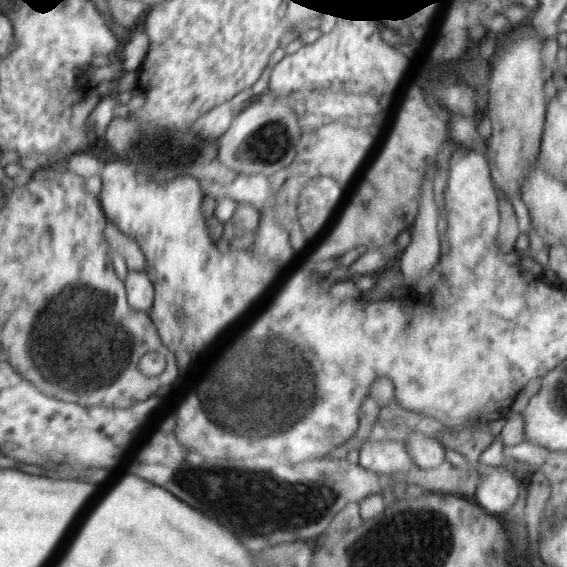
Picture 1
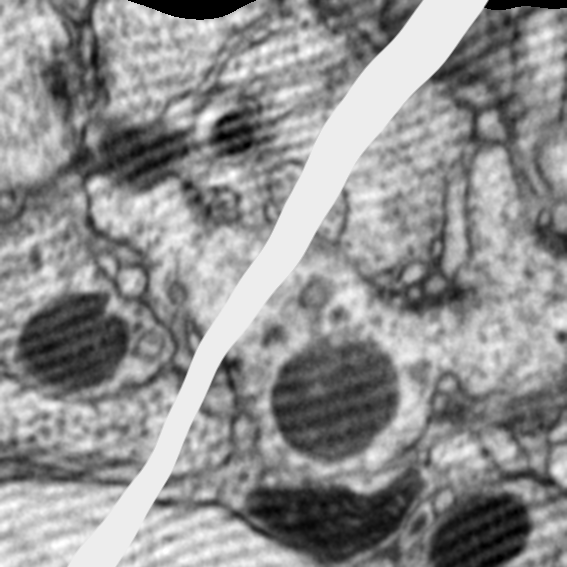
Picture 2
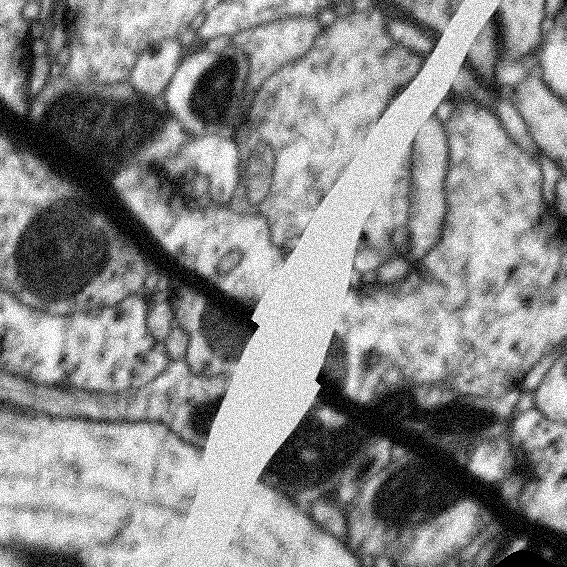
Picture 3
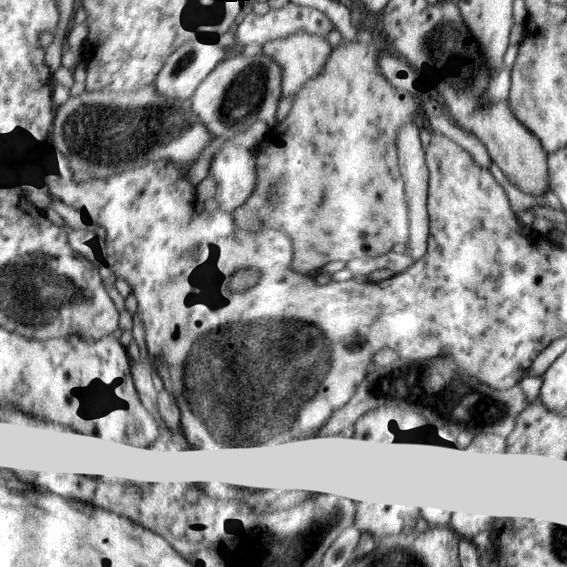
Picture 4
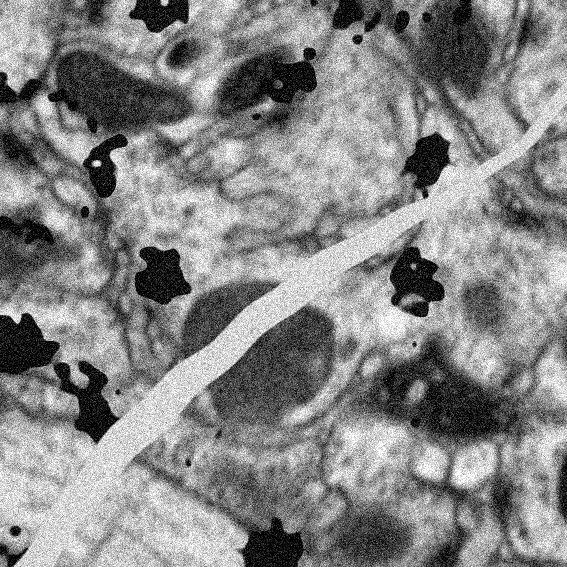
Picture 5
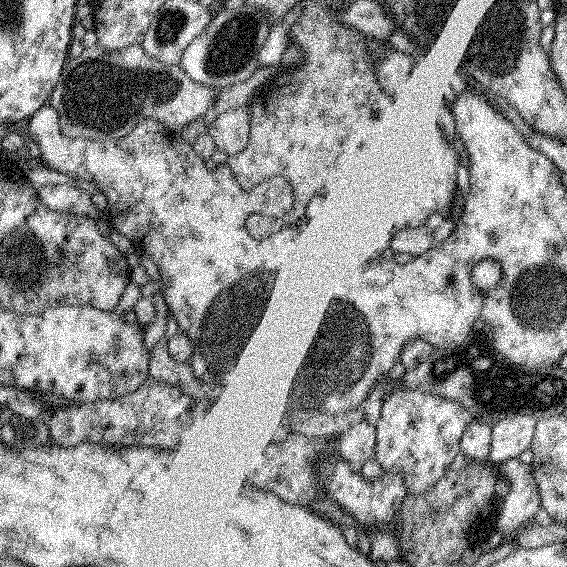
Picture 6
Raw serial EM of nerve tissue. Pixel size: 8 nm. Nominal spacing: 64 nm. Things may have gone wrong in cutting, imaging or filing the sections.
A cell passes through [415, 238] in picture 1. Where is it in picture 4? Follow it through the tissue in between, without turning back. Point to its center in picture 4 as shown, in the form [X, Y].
[417, 179]

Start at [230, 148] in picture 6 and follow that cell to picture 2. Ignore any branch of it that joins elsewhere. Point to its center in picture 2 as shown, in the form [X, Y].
[229, 176]

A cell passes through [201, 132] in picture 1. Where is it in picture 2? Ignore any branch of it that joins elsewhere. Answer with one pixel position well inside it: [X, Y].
[180, 117]

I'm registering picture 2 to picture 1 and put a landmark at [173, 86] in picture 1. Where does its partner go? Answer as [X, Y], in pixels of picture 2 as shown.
[125, 87]

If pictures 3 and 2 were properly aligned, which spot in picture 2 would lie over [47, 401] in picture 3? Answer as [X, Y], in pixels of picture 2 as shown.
[95, 469]

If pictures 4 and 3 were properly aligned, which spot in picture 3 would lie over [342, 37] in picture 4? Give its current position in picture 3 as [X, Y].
[331, 3]

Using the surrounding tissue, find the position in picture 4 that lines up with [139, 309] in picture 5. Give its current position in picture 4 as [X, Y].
[145, 354]

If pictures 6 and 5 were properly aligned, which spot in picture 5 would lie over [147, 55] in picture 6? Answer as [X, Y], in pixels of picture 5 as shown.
[161, 74]

